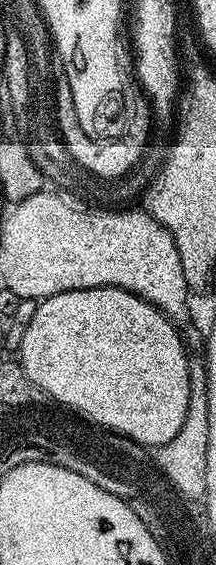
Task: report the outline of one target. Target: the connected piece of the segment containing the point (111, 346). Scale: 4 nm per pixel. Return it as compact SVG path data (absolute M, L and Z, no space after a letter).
M111 285L95 289L73 289L51 297L43 297L38 301L36 315L32 315L32 323L28 323L28 331L24 331L22 336L20 360L24 371L28 371L28 379L32 379L32 383L36 383L51 402L55 402L83 418L89 419L88 417L91 417L94 420L91 422L95 426L112 429L115 433L122 433L143 447L157 447L176 439L176 431L180 431L180 427L184 427L184 419L188 415L192 358L186 354L186 345L182 342L178 329L179 326L171 321L165 313L160 312L155 305L148 303L142 297L137 297L135 293L128 292L127 289L117 289Z

